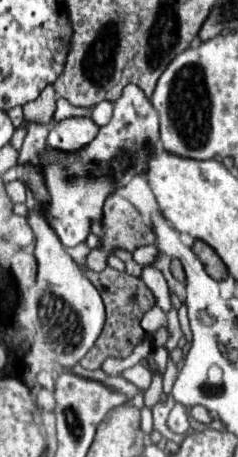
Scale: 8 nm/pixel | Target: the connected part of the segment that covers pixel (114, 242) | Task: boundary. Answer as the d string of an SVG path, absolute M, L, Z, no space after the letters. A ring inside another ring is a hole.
M119 194L107 196L103 204L103 218L101 218L101 246L91 250L87 256L87 268L101 272L105 268L107 256L111 256L117 248L133 252L135 246L145 246L155 242L155 234L151 226L147 226L135 208L135 222L133 222L133 204ZM137 238L137 244L135 244Z

